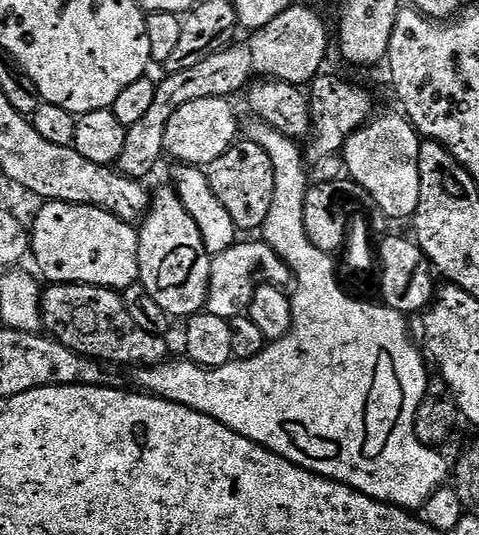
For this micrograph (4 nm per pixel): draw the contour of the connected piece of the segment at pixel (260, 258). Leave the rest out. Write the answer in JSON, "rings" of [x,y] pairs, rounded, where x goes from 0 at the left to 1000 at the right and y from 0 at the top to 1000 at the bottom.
{"rings":[[[495,450],[470,469],[441,480],[432,559],[426,566],[432,585],[476,600],[489,598],[514,583],[524,553],[532,548],[532,535],[562,531],[591,536],[597,527],[605,527],[605,503],[599,493],[559,454],[541,450]]]}

